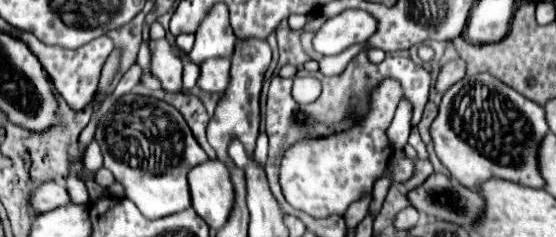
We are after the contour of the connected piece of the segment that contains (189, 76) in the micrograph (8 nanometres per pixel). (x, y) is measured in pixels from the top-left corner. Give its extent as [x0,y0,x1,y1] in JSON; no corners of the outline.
[180,49,198,91]

